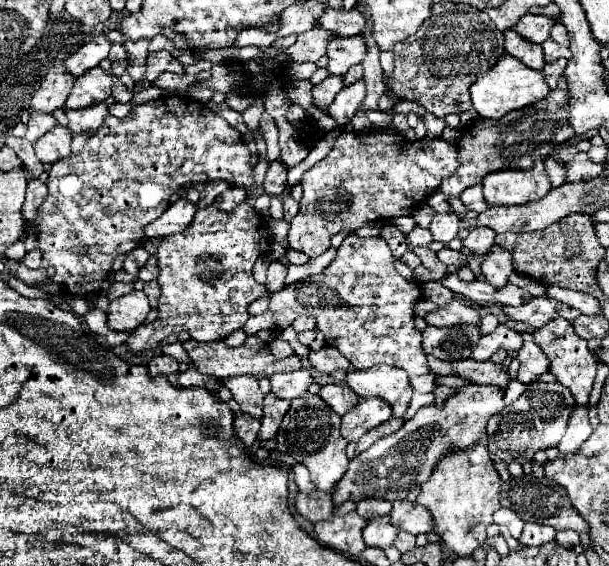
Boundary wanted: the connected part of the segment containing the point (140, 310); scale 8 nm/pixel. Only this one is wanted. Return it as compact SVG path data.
M131 291L129 295L123 295L109 303L107 325L113 331L131 331L145 321L149 311L151 307L147 295L143 291Z

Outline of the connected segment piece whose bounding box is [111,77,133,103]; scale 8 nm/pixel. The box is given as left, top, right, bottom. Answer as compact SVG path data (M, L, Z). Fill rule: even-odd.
M115 77L113 79L113 93L111 93L113 97L115 97L115 101L119 101L119 103L129 103L131 101L131 97L133 97L133 93Z

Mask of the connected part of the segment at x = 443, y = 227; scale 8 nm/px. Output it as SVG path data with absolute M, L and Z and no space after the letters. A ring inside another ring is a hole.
M439 213L439 215L433 217L429 229L431 229L435 241L449 243L451 239L457 237L457 231L459 231L459 219L457 219L453 213Z

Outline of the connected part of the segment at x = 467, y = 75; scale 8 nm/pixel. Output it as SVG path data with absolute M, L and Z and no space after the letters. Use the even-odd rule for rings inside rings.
M441 1L433 5L431 17L425 19L417 33L397 43L393 53L395 71L383 83L395 97L415 101L435 117L445 117L471 109L469 87L505 55L505 49L503 33L485 11Z

